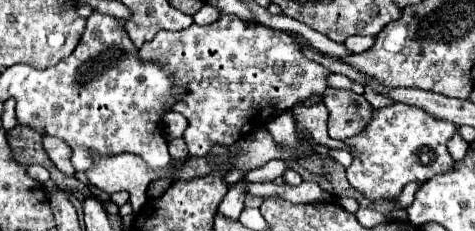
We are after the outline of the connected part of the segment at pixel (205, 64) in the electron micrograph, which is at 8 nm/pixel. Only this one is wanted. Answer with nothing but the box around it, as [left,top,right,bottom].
[140,16,328,156]

